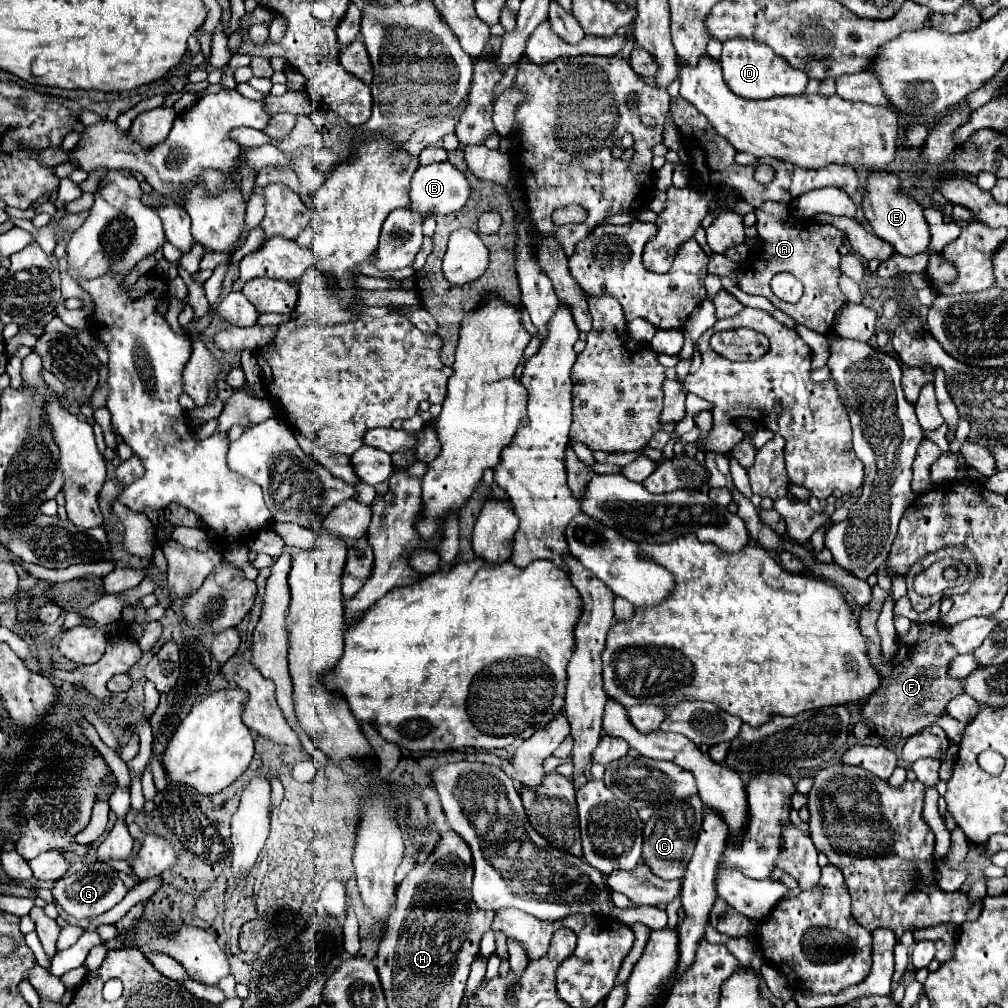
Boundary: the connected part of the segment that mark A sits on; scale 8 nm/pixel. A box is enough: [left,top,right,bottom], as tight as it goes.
[739,204,847,332]

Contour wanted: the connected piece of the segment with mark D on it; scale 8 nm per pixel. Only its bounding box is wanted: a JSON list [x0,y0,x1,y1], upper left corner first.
[719,40,809,100]

